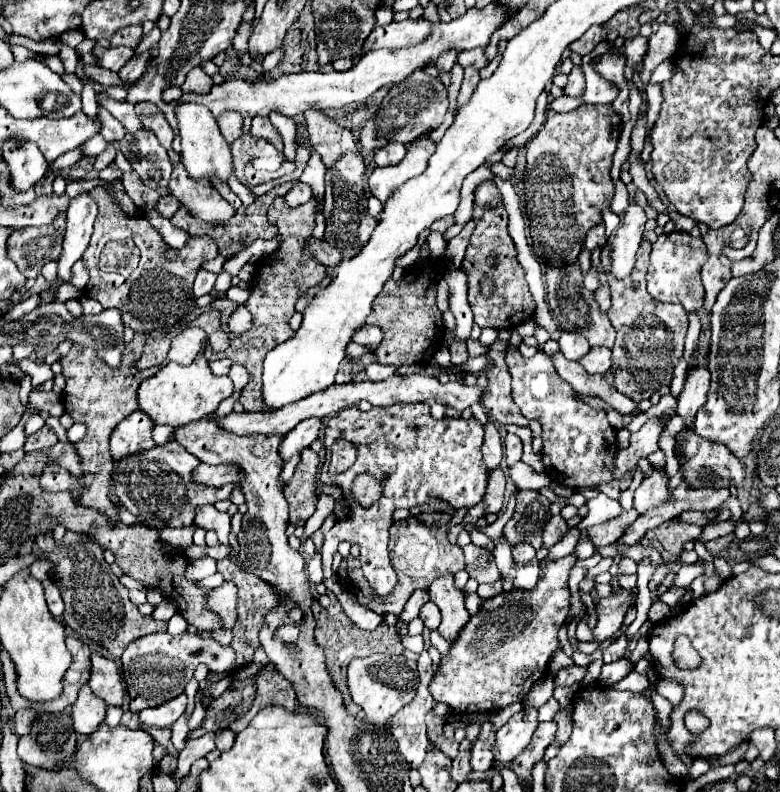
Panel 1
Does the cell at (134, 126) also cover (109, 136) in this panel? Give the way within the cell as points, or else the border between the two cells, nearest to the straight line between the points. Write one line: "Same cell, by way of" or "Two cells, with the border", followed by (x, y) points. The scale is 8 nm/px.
Two cells, with the border (98, 104), (104, 110), (110, 112), (126, 128), (127, 133)

